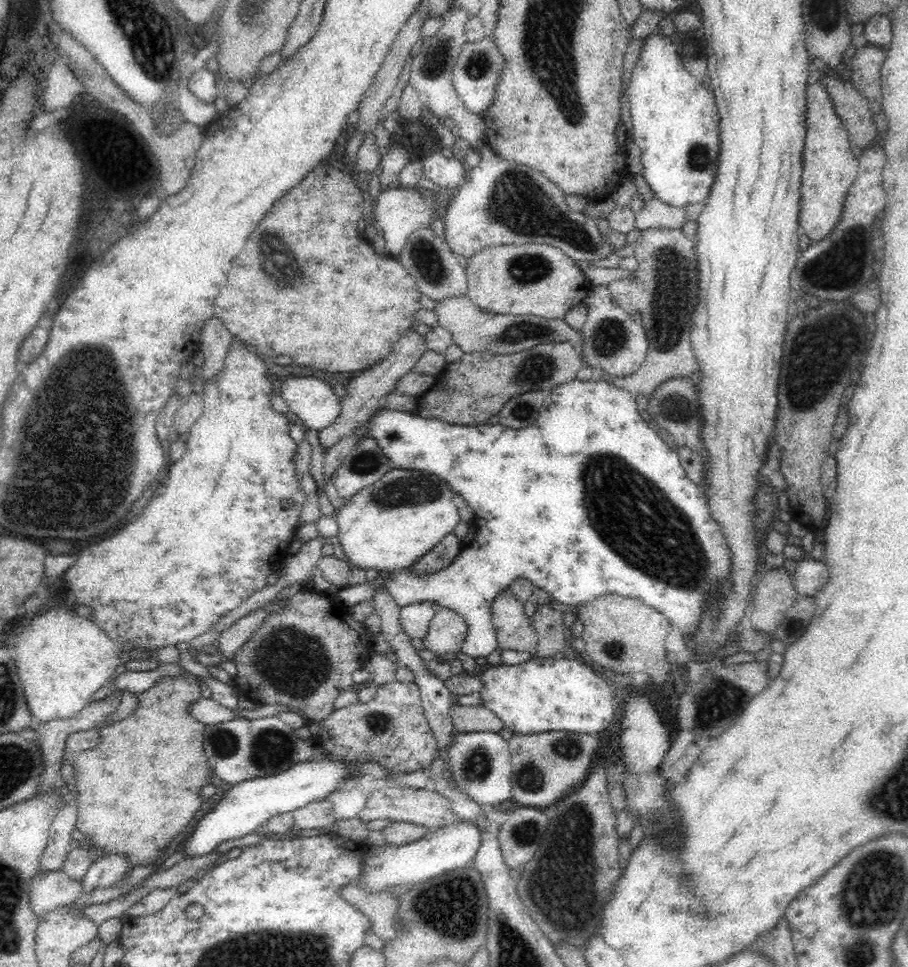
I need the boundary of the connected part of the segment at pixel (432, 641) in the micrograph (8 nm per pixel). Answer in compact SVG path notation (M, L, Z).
M443 608L436 612L428 630L422 638L424 650L429 650L436 656L442 658L450 652L460 651L461 644L466 636L466 623L464 619L454 611Z

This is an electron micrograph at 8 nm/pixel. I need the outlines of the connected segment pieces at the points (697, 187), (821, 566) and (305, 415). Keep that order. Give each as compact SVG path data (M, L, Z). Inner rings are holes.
M654 32L647 36L644 49L633 68L628 93L632 119L632 134L641 150L640 175L653 193L653 198L676 208L706 203L717 173L720 150L720 115L714 94L682 65L674 37L662 37Z
M802 559L798 562L793 587L801 598L814 598L815 594L826 584L829 577L828 568L822 561Z
M294 377L276 386L275 390L296 414L295 422L306 430L322 431L333 424L340 412L340 401L328 383L314 377Z

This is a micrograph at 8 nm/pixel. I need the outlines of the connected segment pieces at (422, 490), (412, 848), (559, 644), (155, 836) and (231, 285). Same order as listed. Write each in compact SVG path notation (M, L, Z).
M392 469L371 487L358 491L344 504L343 510L334 516L339 528L339 544L348 560L360 569L378 570L378 573L395 573L408 570L447 534L453 533L461 521L452 501L454 490L439 476L416 470Z
M458 819L452 824L428 831L420 840L401 846L384 847L366 845L364 856L360 860L360 874L356 885L364 893L397 891L402 893L406 886L416 886L437 876L469 866L477 849L480 847L480 832L472 823L460 823Z
M541 605L534 613L533 629L539 638L536 652L538 657L556 657L566 650L568 632L562 625L562 612Z
M192 674L185 679L182 679L182 677L160 678L151 687L145 689L142 694L137 696L139 698L139 707L134 714L131 714L124 720L106 724L98 729L101 733L101 743L97 747L72 756L74 769L76 769L76 779L78 779L77 822L75 828L83 835L89 836L95 848L104 848L108 854L123 854L134 867L147 865L148 862L156 860L166 850L166 846L170 844L170 841L174 840L190 824L190 820L194 818L194 813L197 812L203 802L198 792L200 792L200 788L209 784L210 776L213 775L202 748L202 734L206 726L202 725L200 721L196 721L188 713L188 706L197 702L198 698L200 698L198 681L199 677Z
M322 162L313 171L302 179L300 184L291 187L282 198L276 199L270 210L262 217L254 232L247 238L246 244L231 262L232 268L227 274L226 286L220 289L219 298L215 304L215 317L221 320L223 326L231 333L236 334L240 343L250 349L256 350L256 355L262 360L276 360L279 356L291 356L294 363L322 371L335 373L362 372L388 358L392 354L395 344L409 331L409 326L415 324L414 316L418 308L420 290L414 283L414 279L404 271L404 267L396 259L376 257L372 245L358 233L356 226L362 218L362 191L358 189L351 175L342 173L327 162Z

